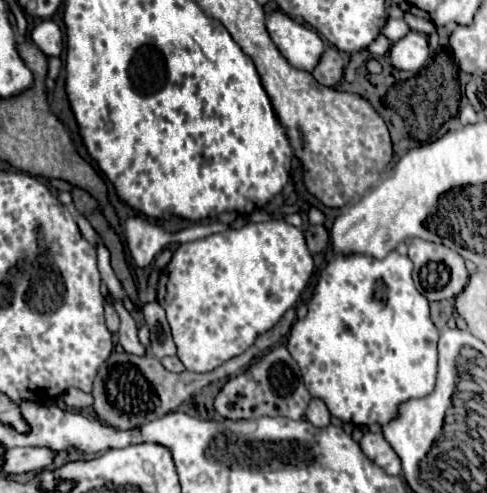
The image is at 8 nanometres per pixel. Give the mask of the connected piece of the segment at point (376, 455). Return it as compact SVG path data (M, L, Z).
M365 432L363 440L359 444L371 460L377 460L377 464L381 464L381 468L385 468L385 472L389 472L391 476L401 474L401 460L381 432L377 432L377 434Z

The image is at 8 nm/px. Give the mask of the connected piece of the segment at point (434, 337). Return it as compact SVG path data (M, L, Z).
M391 250L383 260L377 260L373 256L367 254L337 254L333 262L329 262L317 282L317 288L313 290L313 296L307 304L309 312L303 320L297 320L289 332L289 340L287 340L287 348L289 354L293 356L293 360L299 364L301 374L303 374L303 382L307 386L307 390L311 392L311 396L325 400L329 412L333 416L337 416L343 422L355 424L355 426L371 426L375 422L379 424L389 424L391 420L399 418L399 408L403 402L411 400L411 398L425 398L433 392L435 388L435 376L437 376L438 368L438 351L437 343L439 340L439 330L435 328L435 324L431 322L429 316L429 302L425 296L421 296L421 292L417 292L413 280L411 280L411 272L413 272L413 262L407 256L401 256L397 250Z

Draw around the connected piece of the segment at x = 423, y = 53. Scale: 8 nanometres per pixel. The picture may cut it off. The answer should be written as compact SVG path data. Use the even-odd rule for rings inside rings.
M409 32L405 38L397 40L389 50L391 64L399 70L419 70L429 58L427 36L421 32Z

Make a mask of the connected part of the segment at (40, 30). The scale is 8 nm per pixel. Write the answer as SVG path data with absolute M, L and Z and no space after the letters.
M43 20L39 22L33 32L31 32L31 40L41 48L41 52L45 52L47 56L59 56L63 50L63 36L59 26L53 20Z

